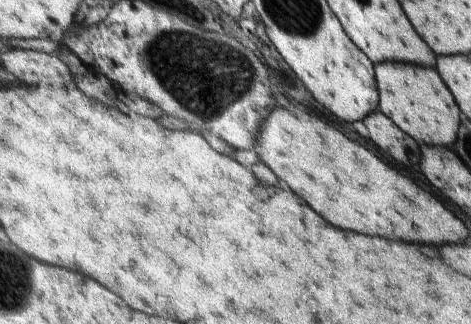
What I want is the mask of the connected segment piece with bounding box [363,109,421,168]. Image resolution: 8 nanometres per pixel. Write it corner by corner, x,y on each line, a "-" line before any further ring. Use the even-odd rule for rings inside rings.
382,111
370,112
363,123
368,128
370,140
382,154
390,154
398,164
412,168
421,160
420,145
406,132
400,130

